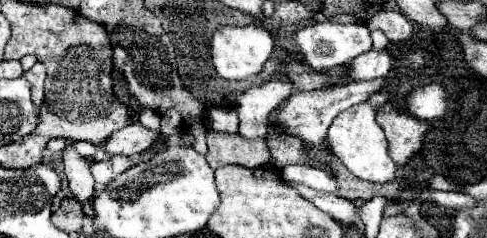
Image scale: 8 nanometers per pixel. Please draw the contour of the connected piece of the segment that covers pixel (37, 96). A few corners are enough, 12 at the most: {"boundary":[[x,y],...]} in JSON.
{"boundary":[[37,61],[23,77],[31,83],[31,101],[43,103],[45,67]]}

